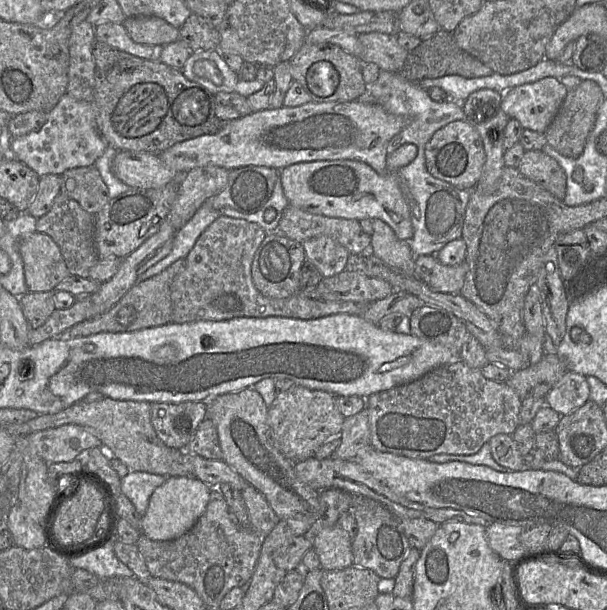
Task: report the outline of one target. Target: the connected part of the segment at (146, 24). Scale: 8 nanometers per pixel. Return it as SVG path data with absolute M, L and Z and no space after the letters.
M131 16L123 25L129 36L138 43L165 45L180 39L179 28L157 16Z

